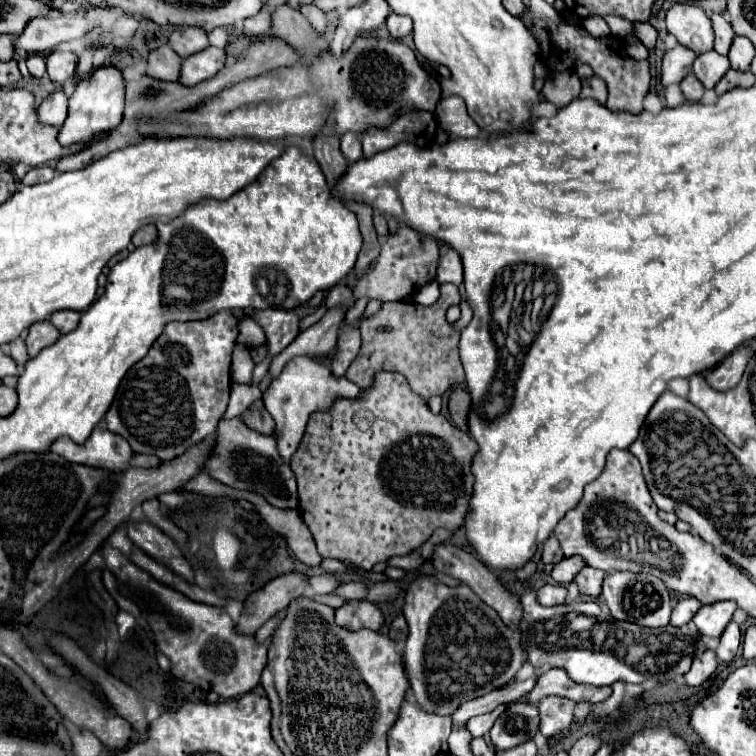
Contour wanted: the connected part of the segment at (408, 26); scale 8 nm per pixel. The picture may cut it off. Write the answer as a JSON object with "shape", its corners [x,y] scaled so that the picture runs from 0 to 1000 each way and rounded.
{"shape":[[[519,16],[511,24],[511,37],[513,37],[513,42],[516,42],[516,48],[521,53],[532,53],[532,50],[537,50],[545,42],[545,24]]]}

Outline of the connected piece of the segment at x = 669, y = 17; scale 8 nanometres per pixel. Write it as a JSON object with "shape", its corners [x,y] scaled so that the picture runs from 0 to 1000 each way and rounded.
{"shape":[[[889,5],[881,19],[881,37],[897,50],[902,61],[910,61],[921,71],[942,66],[944,61],[942,29],[926,8]]]}

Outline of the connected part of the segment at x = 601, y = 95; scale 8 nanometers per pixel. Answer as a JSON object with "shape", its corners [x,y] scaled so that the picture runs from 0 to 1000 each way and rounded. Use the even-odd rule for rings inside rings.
{"shape":[[[783,101],[783,103],[772,103],[770,106],[770,122],[767,122],[767,130],[786,130],[791,135],[802,135],[802,127],[804,127],[804,119],[802,119],[802,108],[791,101]]]}

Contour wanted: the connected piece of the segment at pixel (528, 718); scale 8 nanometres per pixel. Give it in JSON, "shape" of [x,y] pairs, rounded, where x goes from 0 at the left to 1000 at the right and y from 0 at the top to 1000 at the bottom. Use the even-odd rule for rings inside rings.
{"shape":[[[693,926],[675,931],[653,955],[651,966],[646,968],[648,979],[653,981],[656,992],[669,992],[706,976],[712,968],[712,939],[706,931]]]}

